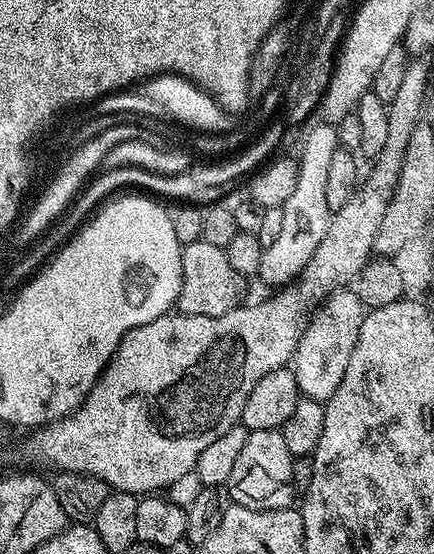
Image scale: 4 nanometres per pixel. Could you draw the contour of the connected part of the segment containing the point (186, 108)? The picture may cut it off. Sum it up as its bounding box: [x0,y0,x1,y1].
[101,75,235,133]

